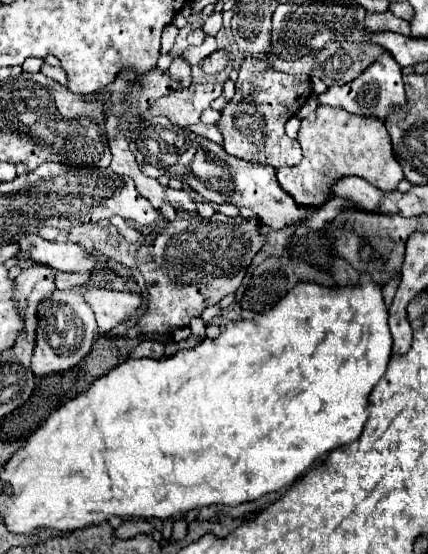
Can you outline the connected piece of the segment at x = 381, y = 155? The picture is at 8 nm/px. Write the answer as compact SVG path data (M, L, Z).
M319 106L311 116L303 118L299 130L303 158L297 166L277 170L281 188L301 206L319 206L333 196L333 182L345 176L361 176L383 192L393 192L405 178L391 150L391 138L385 124L377 118L355 116L333 106Z

